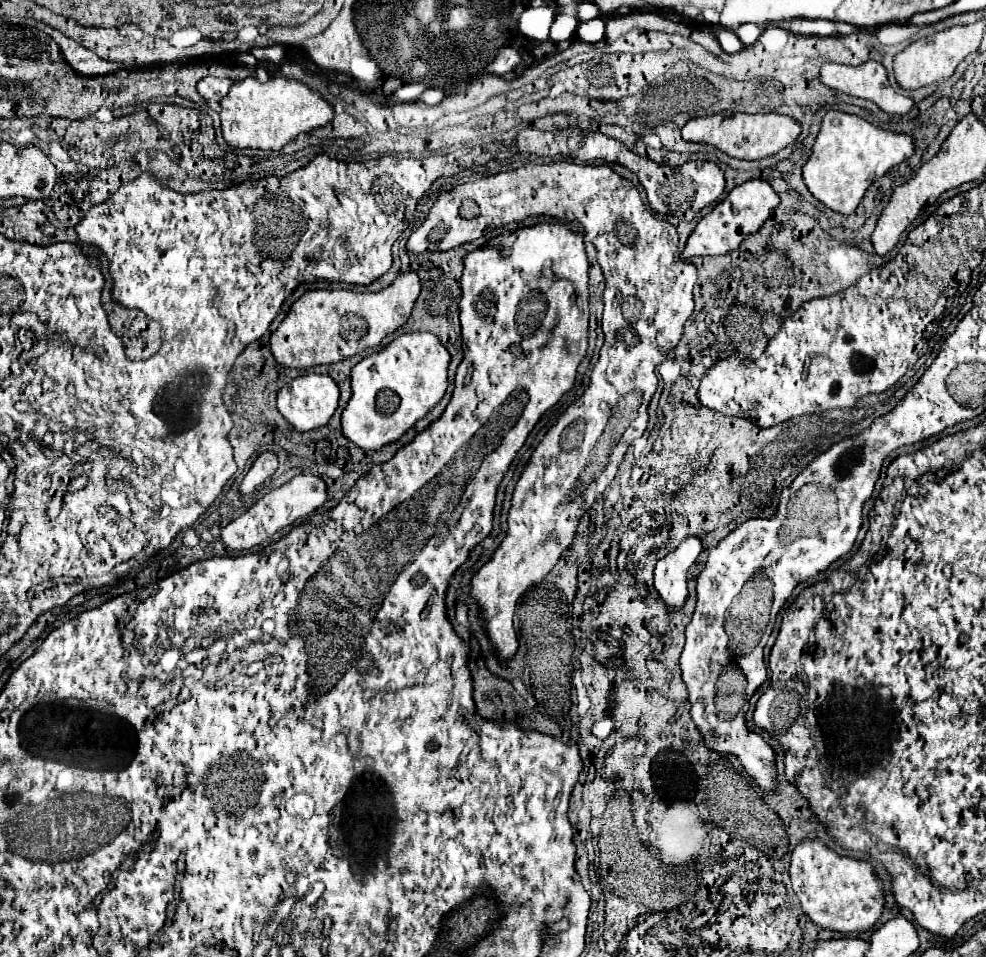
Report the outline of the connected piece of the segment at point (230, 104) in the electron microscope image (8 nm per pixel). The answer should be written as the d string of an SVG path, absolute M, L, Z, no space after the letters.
M281 74L271 76L267 82L259 82L257 78L245 78L239 84L233 84L229 94L221 100L221 128L223 138L233 148L259 148L259 150L281 150L287 142L291 142L297 134L309 132L313 128L325 126L333 120L333 108L325 102L317 92L313 92L303 82L285 78Z

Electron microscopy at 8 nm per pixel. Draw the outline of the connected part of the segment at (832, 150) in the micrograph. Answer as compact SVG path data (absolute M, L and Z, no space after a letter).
M831 110L821 120L821 130L811 156L803 166L803 180L809 192L827 208L839 214L851 214L861 202L865 190L887 170L907 160L913 150L913 140L907 134L881 130L859 116Z

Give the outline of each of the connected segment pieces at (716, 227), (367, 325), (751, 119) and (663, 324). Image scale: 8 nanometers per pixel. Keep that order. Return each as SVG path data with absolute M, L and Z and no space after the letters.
M749 180L741 186L735 186L723 202L719 202L707 216L701 218L697 228L691 232L685 250L681 252L683 258L691 256L721 256L739 248L739 244L753 232L761 228L761 224L769 218L773 208L779 206L779 196L773 188L763 180Z
M405 272L379 292L351 290L311 290L305 292L289 310L281 326L271 334L271 350L281 366L305 370L317 364L341 362L357 352L379 346L385 336L403 326L421 292L417 272Z
M719 112L719 114L711 114L711 116L693 118L681 128L683 140L711 144L711 146L723 150L725 154L729 154L733 158L741 158L741 160L759 160L759 158L771 156L771 154L779 152L781 148L793 144L799 134L801 134L801 126L793 118L781 116L775 112L771 112L771 114Z
M553 162L550 164L529 164L517 170L499 172L495 176L481 178L457 186L449 192L441 192L429 210L425 222L409 236L407 250L411 252L441 252L473 242L487 234L491 228L501 228L509 222L521 222L527 216L547 214L563 222L577 220L583 232L597 248L597 262L605 276L603 294L603 334L605 342L599 352L599 360L591 372L587 390L561 414L555 426L549 428L541 444L535 448L527 466L523 468L511 498L511 508L507 516L507 536L493 552L491 560L483 564L471 578L469 596L483 608L483 626L493 648L493 654L505 664L509 662L517 648L517 634L513 628L513 614L517 600L527 592L531 584L539 584L551 568L561 558L563 550L575 538L577 524L581 516L593 506L595 498L613 482L617 468L633 444L635 438L643 436L647 428L647 406L657 390L655 366L665 360L667 352L679 344L683 336L683 324L693 312L693 286L697 280L697 268L677 262L677 230L667 220L657 220L641 200L641 194L631 180L621 178L609 166L575 164L575 162Z

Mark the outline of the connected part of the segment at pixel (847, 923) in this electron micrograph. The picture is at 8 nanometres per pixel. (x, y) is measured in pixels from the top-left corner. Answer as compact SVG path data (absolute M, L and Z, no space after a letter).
M803 838L795 846L791 854L789 876L793 890L801 900L803 912L821 928L829 928L841 934L867 932L873 930L883 916L885 890L883 880L877 876L873 864L869 860L837 854L819 838Z

